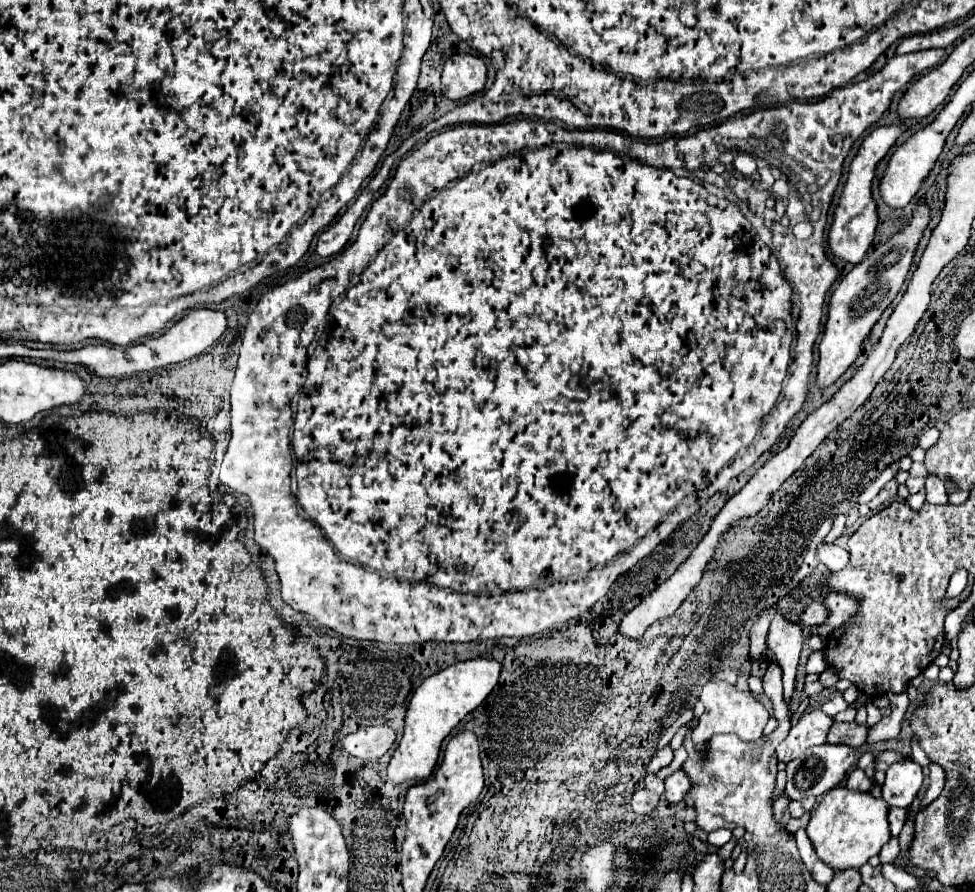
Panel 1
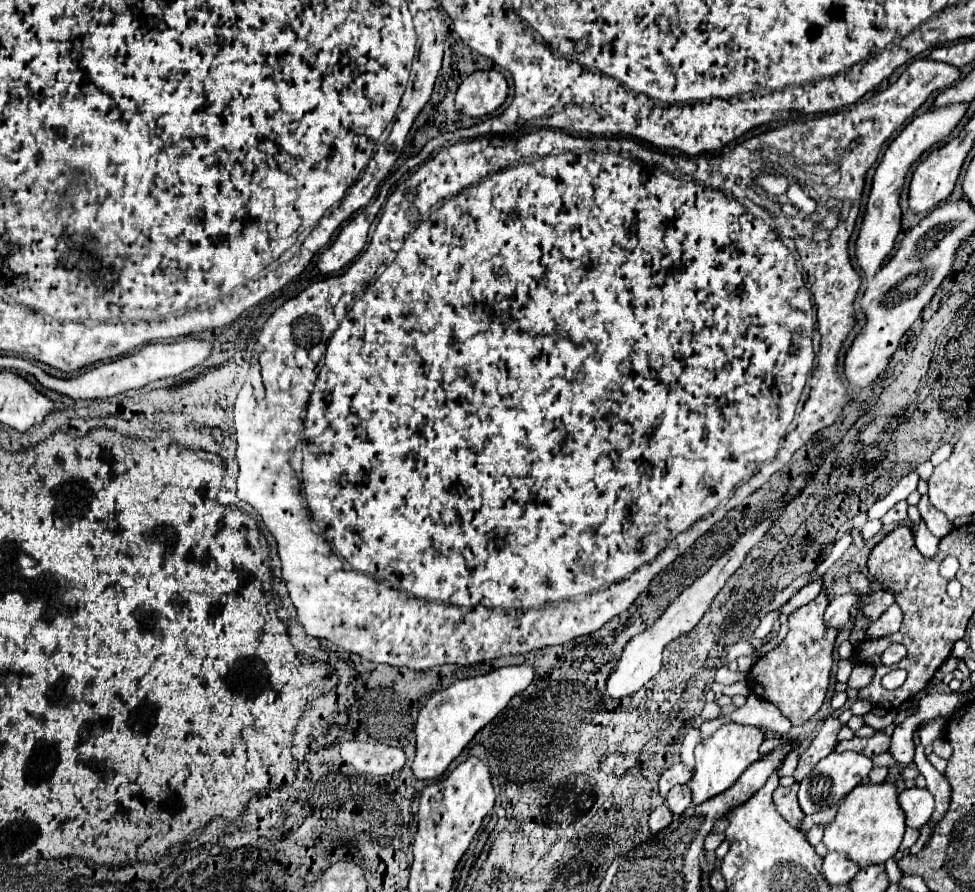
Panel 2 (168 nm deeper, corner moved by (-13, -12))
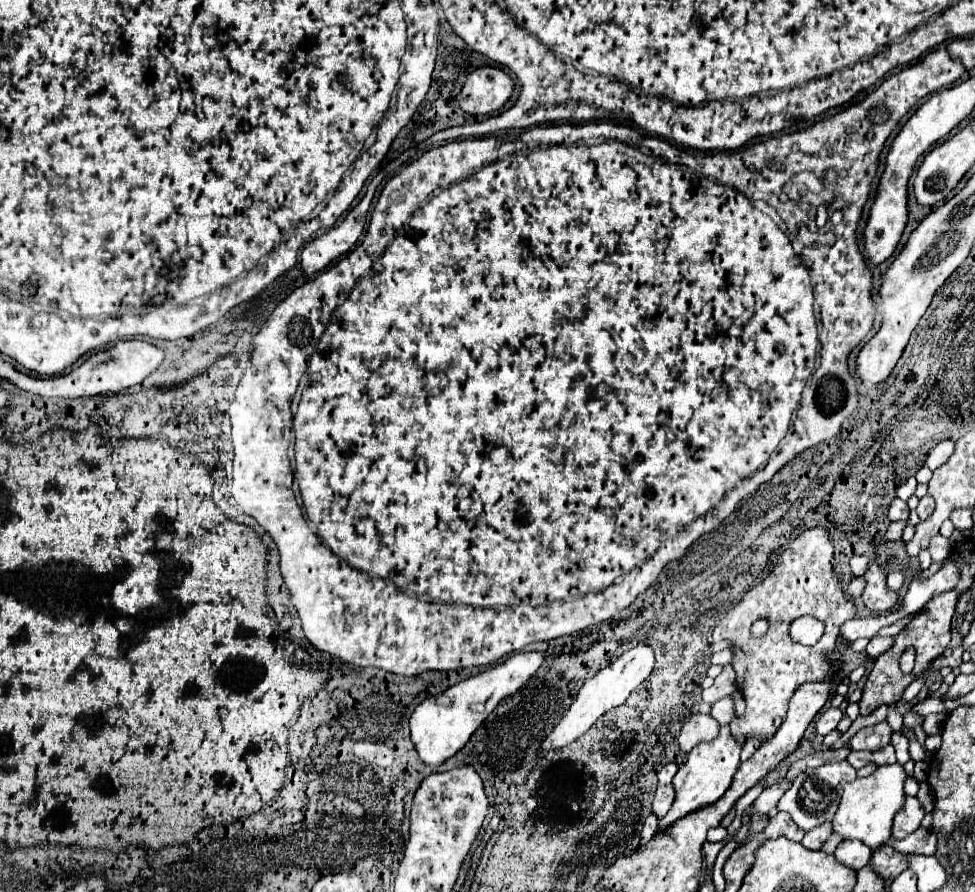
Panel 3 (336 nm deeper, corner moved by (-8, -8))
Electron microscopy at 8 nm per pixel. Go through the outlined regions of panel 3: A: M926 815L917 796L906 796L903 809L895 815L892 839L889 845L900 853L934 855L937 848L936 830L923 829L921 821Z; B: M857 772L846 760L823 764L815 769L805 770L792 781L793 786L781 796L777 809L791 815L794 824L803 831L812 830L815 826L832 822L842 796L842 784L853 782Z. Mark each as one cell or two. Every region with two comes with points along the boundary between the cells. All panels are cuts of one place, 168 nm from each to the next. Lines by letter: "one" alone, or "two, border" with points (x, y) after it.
A: two, border (920, 827), (900, 838), (891, 839)
B: one

